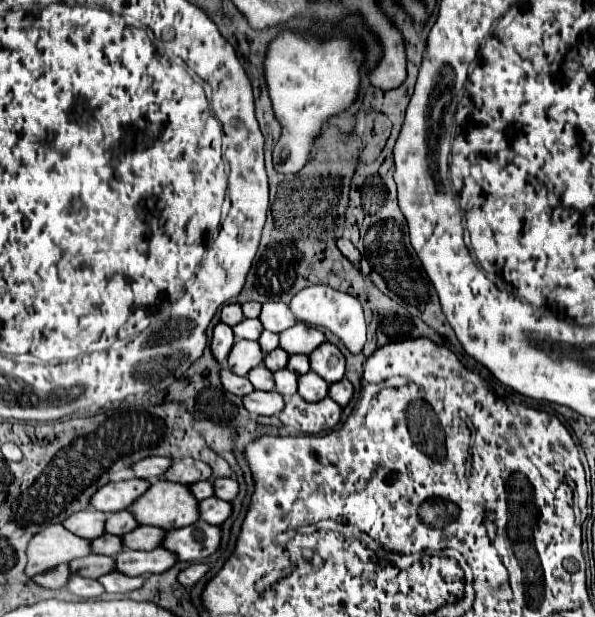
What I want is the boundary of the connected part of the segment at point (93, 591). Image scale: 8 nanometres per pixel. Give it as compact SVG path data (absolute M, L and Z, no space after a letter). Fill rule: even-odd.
M76 576L70 578L68 582L68 588L72 594L84 598L84 600L90 600L90 598L98 598L104 594L104 588L96 582L96 580L90 580L90 578L82 578L82 576Z

